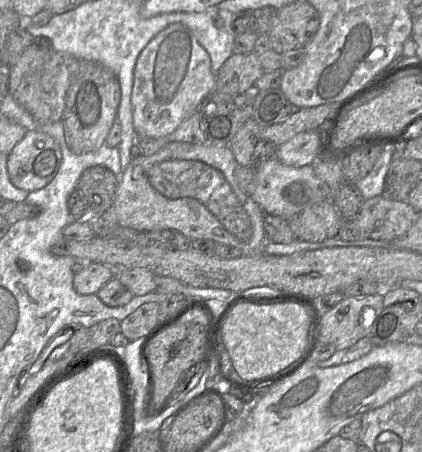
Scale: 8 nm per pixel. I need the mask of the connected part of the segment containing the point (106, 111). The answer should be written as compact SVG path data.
M80 60L72 76L62 115L64 136L69 150L76 155L97 151L117 120L121 88L117 77L108 69L89 60Z

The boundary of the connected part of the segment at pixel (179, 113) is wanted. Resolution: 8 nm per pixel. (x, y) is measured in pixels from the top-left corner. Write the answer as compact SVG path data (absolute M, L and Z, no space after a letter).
M173 23L160 31L141 51L134 68L131 105L137 135L157 138L172 133L215 89L215 77L208 52L188 27Z

